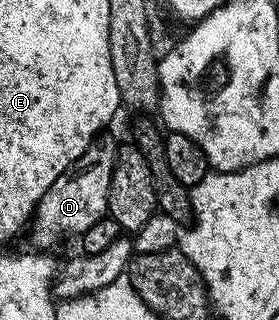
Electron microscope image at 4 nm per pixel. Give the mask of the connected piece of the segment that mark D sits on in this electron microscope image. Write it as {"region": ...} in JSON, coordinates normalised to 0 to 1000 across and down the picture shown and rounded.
{"region":[[[366,419],[355,441],[326,447],[251,534],[219,541],[219,553],[176,578],[161,616],[147,616],[125,644],[125,669],[104,697],[111,759],[125,769],[115,775],[183,778],[194,759],[219,756],[237,734],[294,741],[319,703],[348,703],[348,691],[387,669],[384,631],[398,600],[419,444],[384,419]]]}

